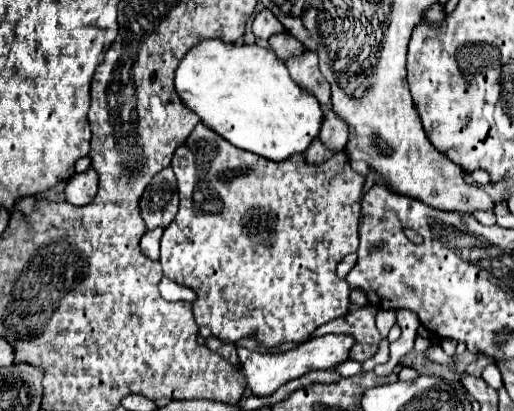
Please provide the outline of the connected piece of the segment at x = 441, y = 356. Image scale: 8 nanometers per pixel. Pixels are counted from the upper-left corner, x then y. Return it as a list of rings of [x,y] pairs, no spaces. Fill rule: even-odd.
[[[433,342],[433,344],[429,346],[429,350],[425,352],[425,358],[431,360],[431,362],[437,362],[437,364],[445,364],[445,366],[451,366],[451,364],[453,364],[453,358],[447,356],[447,354],[443,352],[441,344],[437,344],[437,342]]]

